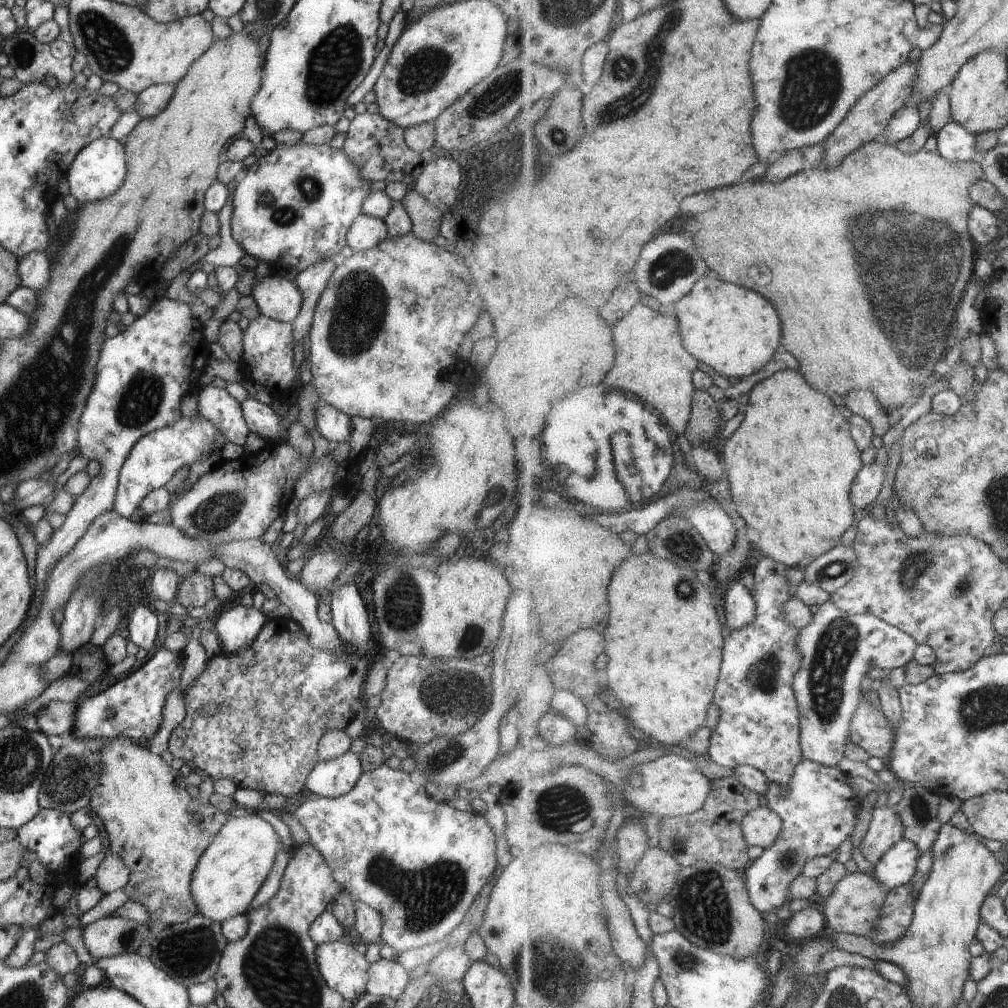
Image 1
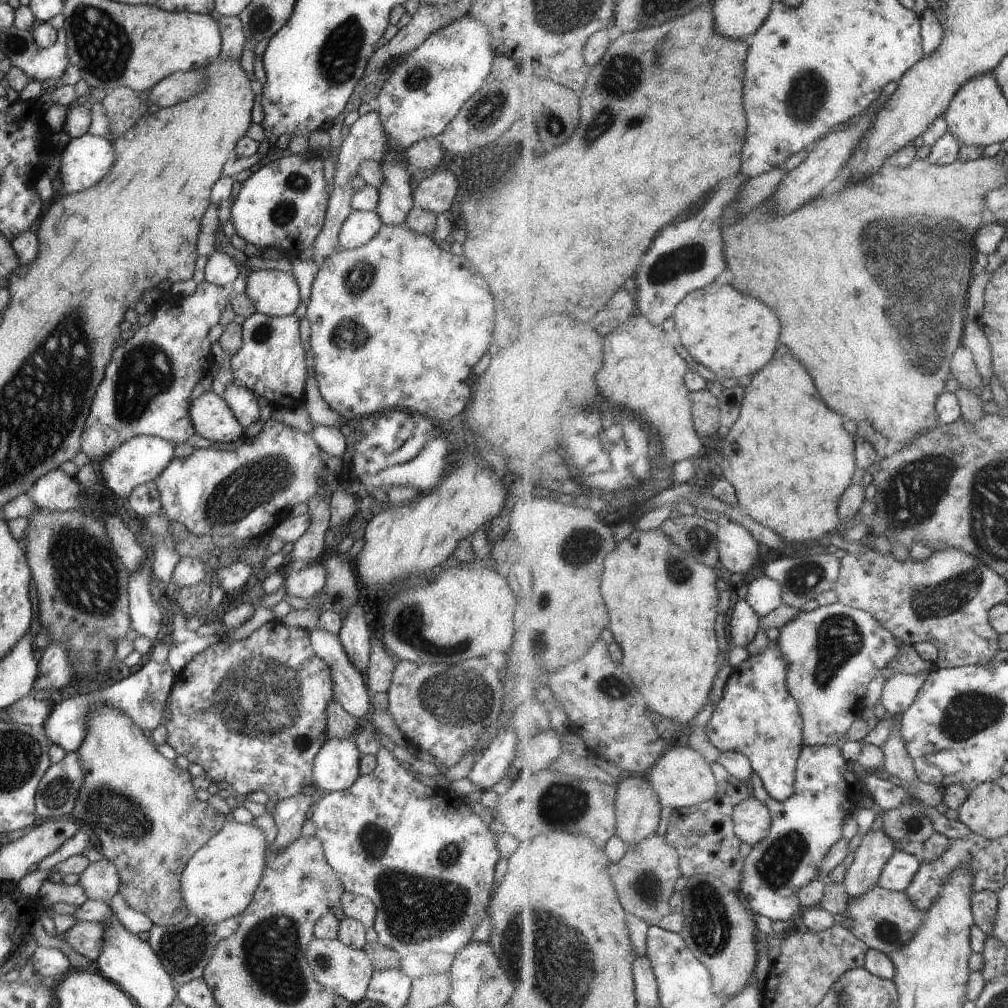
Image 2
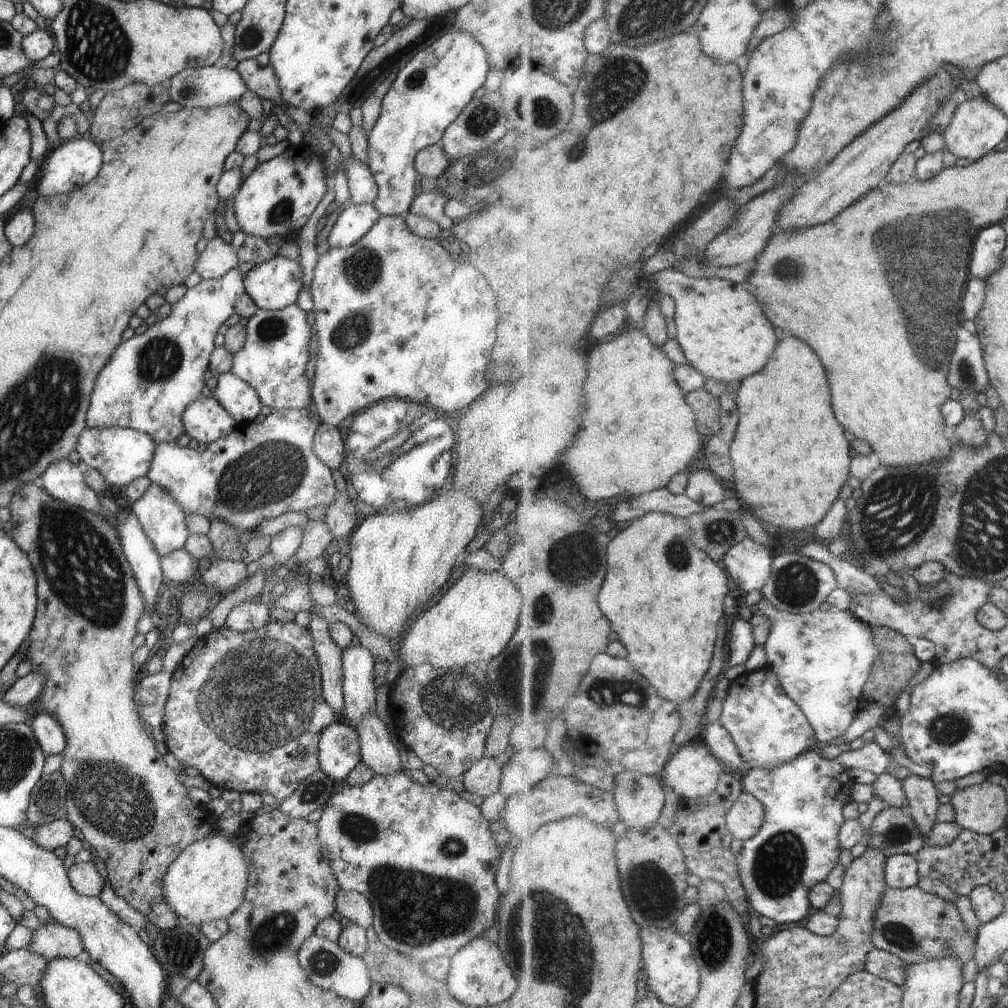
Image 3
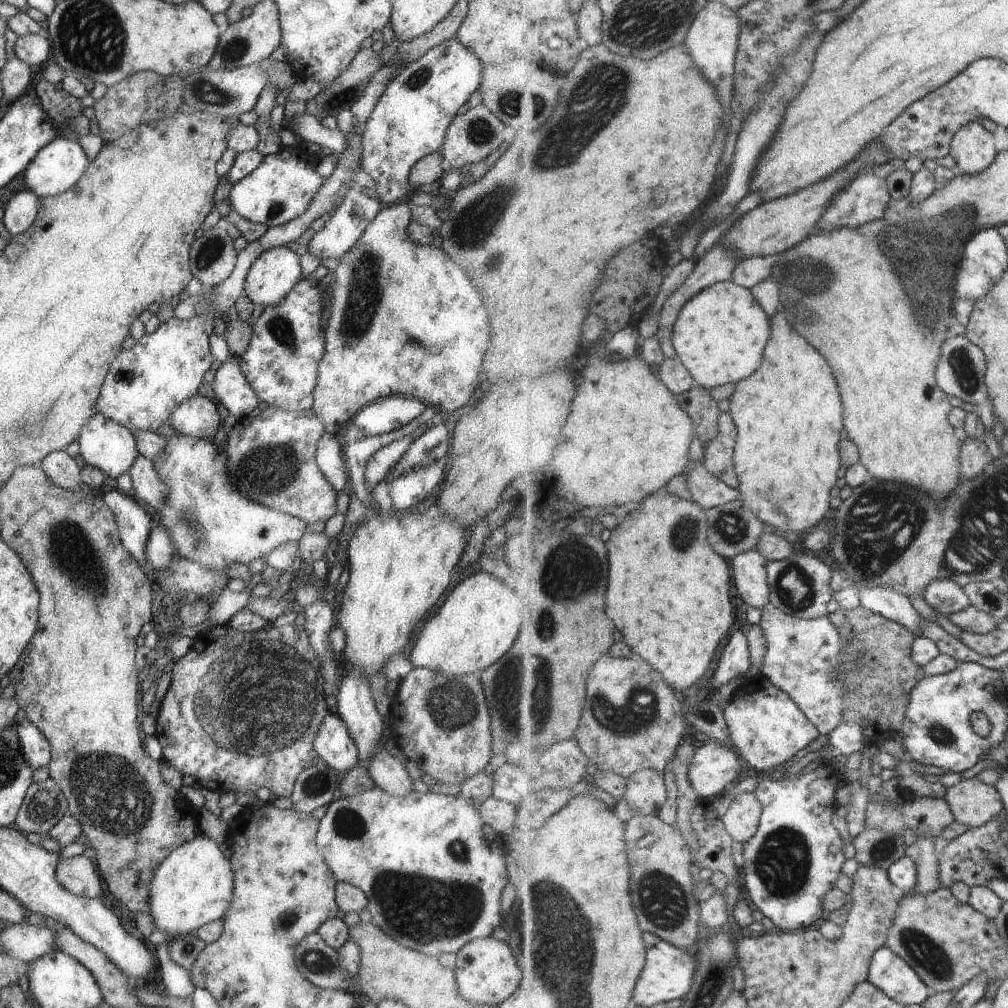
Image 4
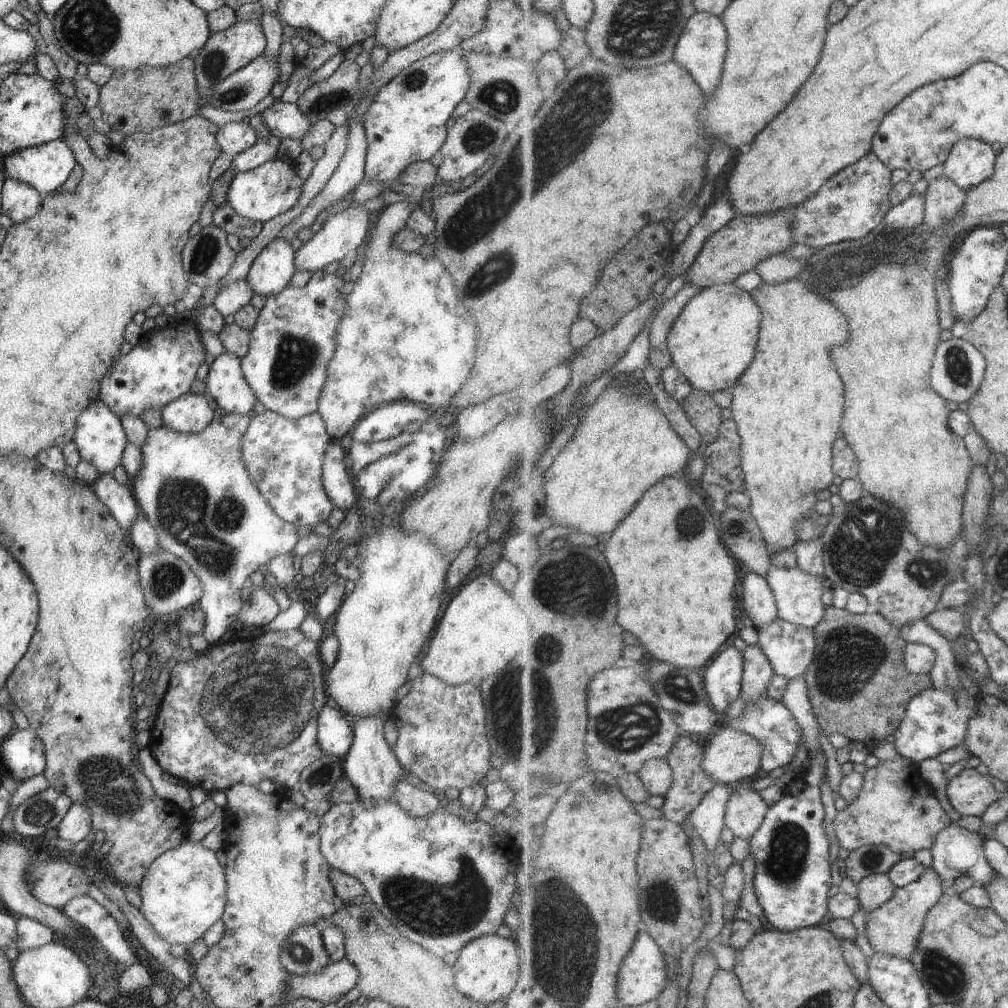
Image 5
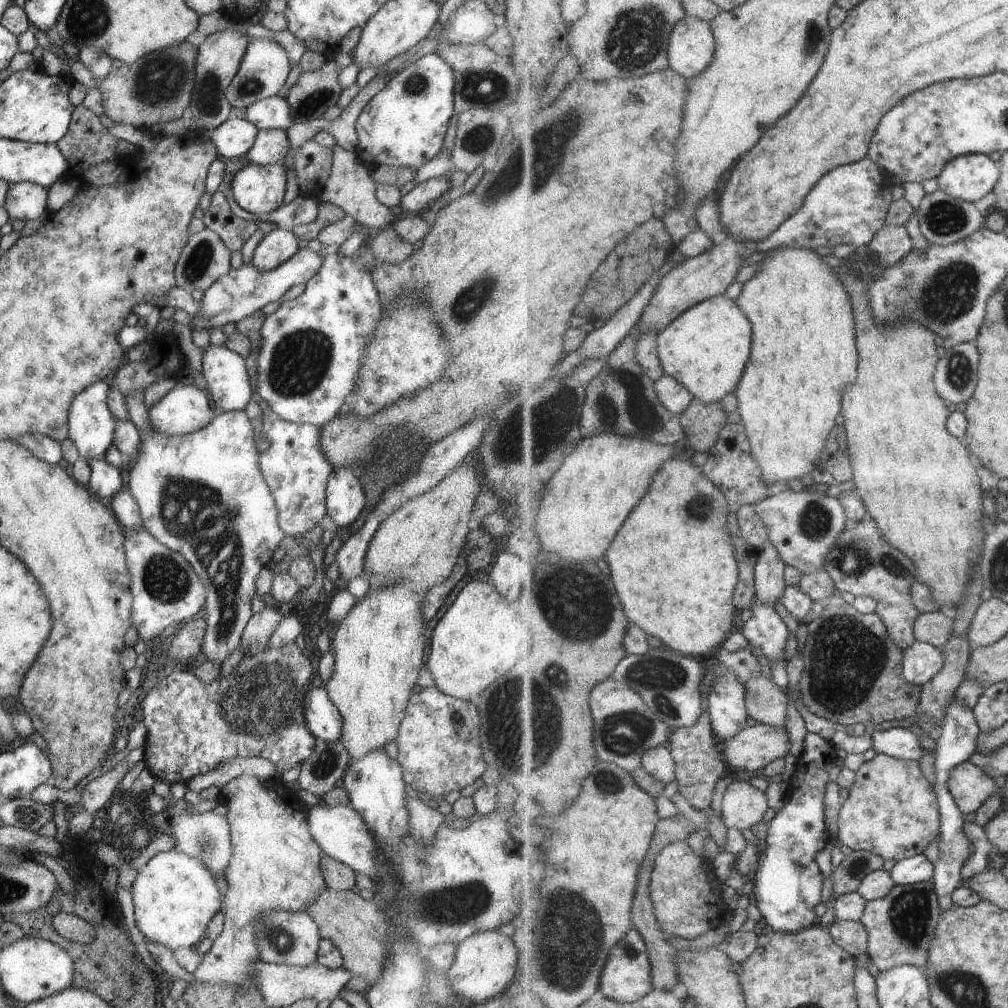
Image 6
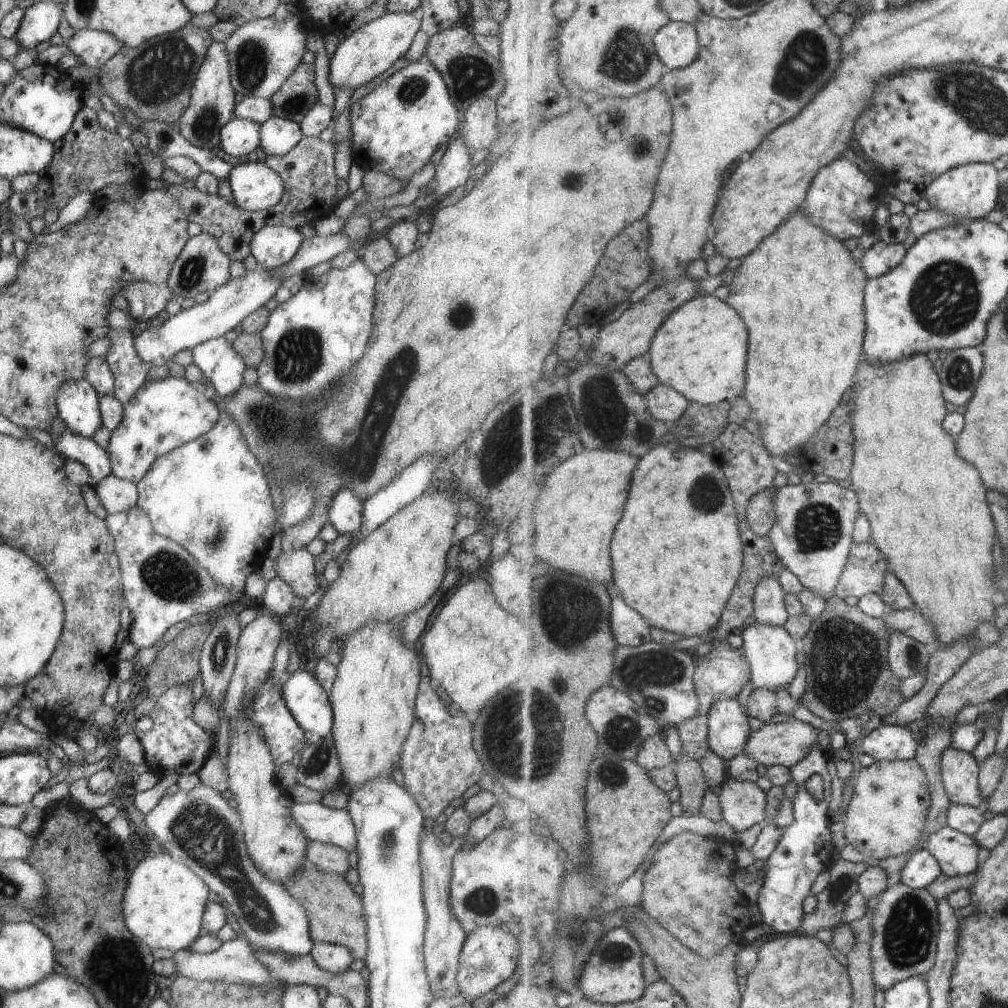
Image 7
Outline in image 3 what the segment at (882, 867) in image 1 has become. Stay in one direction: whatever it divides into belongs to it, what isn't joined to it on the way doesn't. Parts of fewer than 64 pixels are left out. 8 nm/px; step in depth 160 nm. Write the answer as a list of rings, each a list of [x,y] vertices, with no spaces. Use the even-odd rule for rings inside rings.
[[[907,854],[889,857],[886,864],[886,880],[888,887],[893,889],[917,887],[920,882],[920,872],[916,858]]]

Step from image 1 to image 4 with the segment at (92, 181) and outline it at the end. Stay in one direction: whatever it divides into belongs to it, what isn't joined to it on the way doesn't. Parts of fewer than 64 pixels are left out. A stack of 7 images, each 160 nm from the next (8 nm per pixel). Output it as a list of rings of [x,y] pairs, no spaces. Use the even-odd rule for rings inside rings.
[[[54,137],[33,156],[16,183],[27,187],[37,198],[55,196],[73,186],[81,178],[87,166],[89,160],[76,140]]]

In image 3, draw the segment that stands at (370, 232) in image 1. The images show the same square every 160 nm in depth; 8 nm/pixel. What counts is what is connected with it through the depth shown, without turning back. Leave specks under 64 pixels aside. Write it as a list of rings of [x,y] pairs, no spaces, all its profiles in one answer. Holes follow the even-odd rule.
[[[371,203],[349,204],[337,216],[329,231],[327,242],[330,248],[347,247],[363,236],[380,217]]]

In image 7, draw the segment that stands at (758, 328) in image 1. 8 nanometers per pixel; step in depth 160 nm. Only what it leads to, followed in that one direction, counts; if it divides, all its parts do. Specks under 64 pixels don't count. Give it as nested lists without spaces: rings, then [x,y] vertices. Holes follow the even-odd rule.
[[[713,295],[682,304],[658,330],[647,360],[661,385],[673,387],[691,403],[714,405],[744,396],[749,333],[740,312]]]

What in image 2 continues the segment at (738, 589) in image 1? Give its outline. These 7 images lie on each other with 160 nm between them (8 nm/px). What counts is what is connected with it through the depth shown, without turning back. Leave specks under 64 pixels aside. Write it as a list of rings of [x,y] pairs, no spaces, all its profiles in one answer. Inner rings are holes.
[[[739,600],[730,620],[731,642],[733,645],[746,649],[755,640],[755,636],[759,632],[760,619],[761,617],[753,610],[752,605],[746,600]]]

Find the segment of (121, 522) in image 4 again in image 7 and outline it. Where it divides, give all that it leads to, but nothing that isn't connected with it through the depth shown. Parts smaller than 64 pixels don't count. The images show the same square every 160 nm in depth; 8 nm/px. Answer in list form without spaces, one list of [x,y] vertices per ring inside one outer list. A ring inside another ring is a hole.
[[[47,428],[45,431],[50,435],[54,446],[53,450],[63,456],[64,459],[77,461],[87,467],[91,478],[91,484],[100,481],[104,476],[110,473],[110,464],[106,452],[102,448],[99,448],[91,437],[79,436],[77,433],[72,433],[67,428],[61,433],[51,433],[50,428]]]

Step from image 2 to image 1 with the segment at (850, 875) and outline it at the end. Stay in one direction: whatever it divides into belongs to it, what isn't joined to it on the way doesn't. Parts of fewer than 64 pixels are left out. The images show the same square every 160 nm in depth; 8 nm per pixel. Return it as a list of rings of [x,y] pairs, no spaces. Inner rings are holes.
[[[876,807],[861,842],[860,850],[864,858],[875,868],[885,853],[903,839],[904,824],[896,813],[896,808]]]

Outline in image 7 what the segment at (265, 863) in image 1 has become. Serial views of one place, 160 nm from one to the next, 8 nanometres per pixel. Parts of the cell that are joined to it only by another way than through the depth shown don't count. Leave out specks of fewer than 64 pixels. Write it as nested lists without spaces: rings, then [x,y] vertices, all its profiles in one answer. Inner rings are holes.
[[[156,851],[155,856],[147,854],[131,870],[126,880],[126,887],[122,894],[121,912],[127,930],[136,936],[150,949],[163,948],[163,950],[182,949],[190,945],[200,934],[201,915],[209,894],[208,886],[180,860],[170,857],[167,853]]]

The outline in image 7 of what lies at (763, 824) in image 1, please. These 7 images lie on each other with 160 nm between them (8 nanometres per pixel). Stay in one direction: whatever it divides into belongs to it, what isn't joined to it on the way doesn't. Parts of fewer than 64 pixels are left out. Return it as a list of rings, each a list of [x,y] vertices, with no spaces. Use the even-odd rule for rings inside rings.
[[[727,774],[718,788],[723,819],[741,832],[765,820],[767,794],[755,782]]]

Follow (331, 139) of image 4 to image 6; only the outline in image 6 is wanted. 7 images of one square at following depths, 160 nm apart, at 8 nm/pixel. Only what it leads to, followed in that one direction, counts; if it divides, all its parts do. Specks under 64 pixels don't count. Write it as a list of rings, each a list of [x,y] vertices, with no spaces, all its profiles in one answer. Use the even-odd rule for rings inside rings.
[[[276,95],[259,100],[245,109],[245,119],[257,130],[283,130],[293,124],[285,100]]]

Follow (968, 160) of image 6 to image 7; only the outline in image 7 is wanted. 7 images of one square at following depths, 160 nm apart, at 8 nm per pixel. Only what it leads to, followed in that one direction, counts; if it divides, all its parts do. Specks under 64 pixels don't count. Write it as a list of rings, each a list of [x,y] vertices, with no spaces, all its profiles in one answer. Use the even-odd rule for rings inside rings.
[[[971,163],[961,165],[938,176],[933,184],[924,190],[929,208],[953,215],[961,221],[981,220],[997,208],[999,204],[999,172],[992,163]]]

